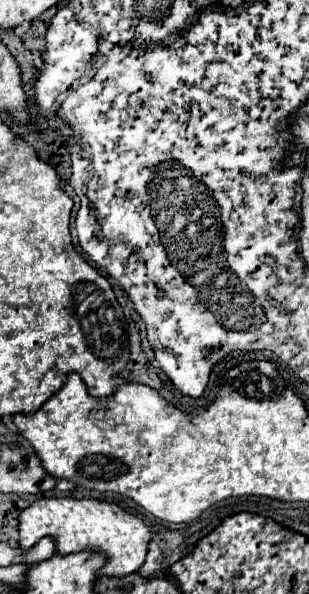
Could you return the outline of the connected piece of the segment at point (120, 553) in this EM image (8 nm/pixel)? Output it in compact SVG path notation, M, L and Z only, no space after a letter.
M45 497L29 505L19 515L19 547L29 549L41 537L51 535L57 541L57 553L77 553L83 549L103 551L109 561L99 571L99 575L107 577L125 577L137 571L145 563L147 545L151 541L151 533L147 525L127 511L123 511L115 503L105 503L97 499L73 499L73 497Z

